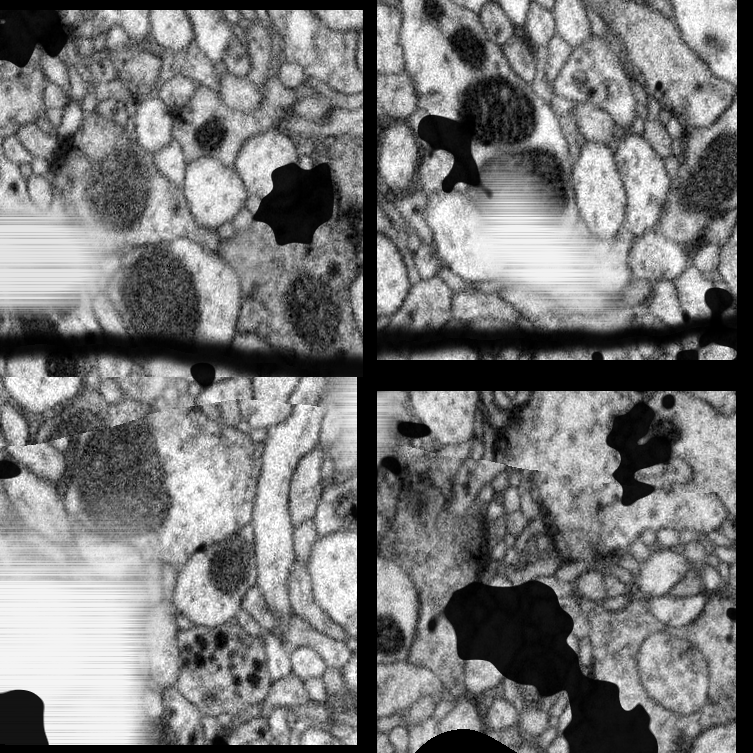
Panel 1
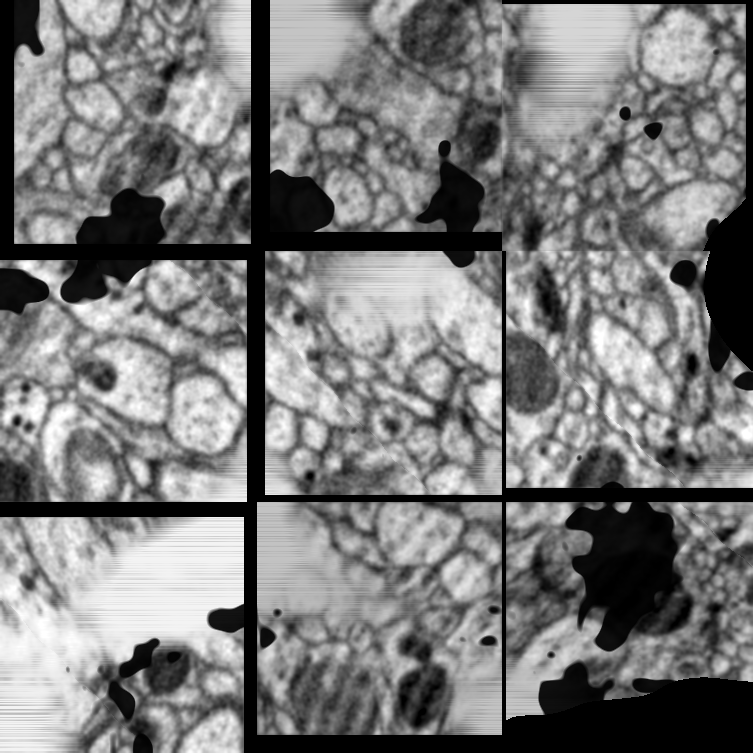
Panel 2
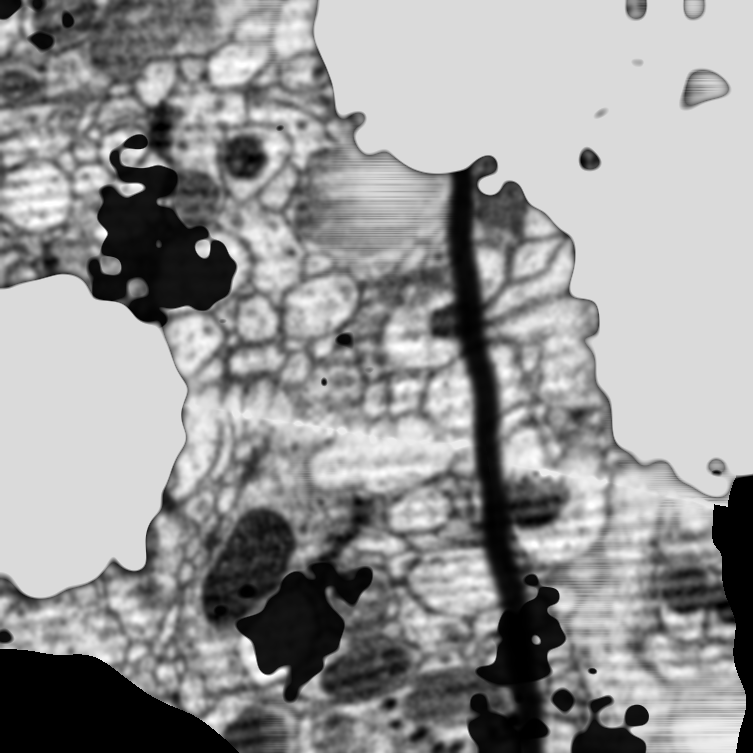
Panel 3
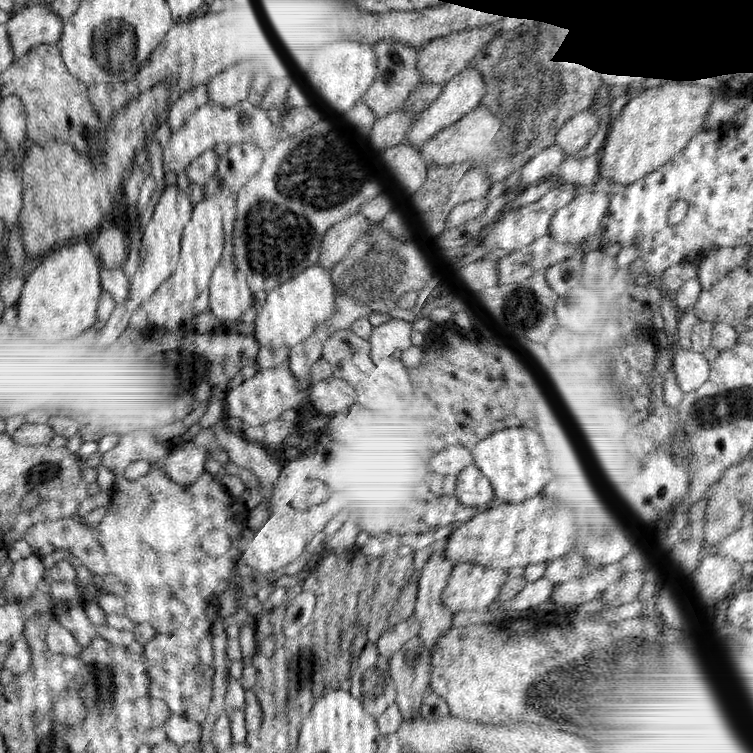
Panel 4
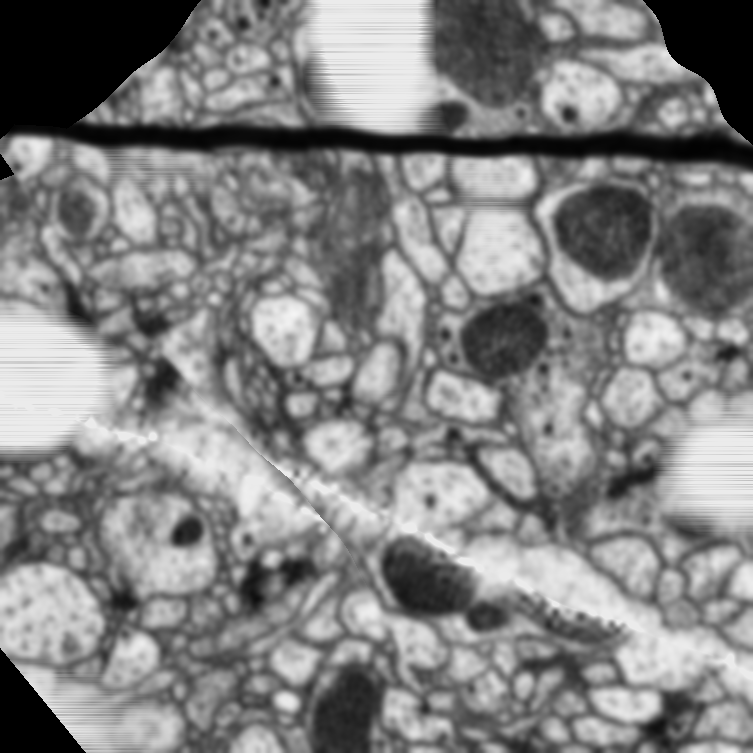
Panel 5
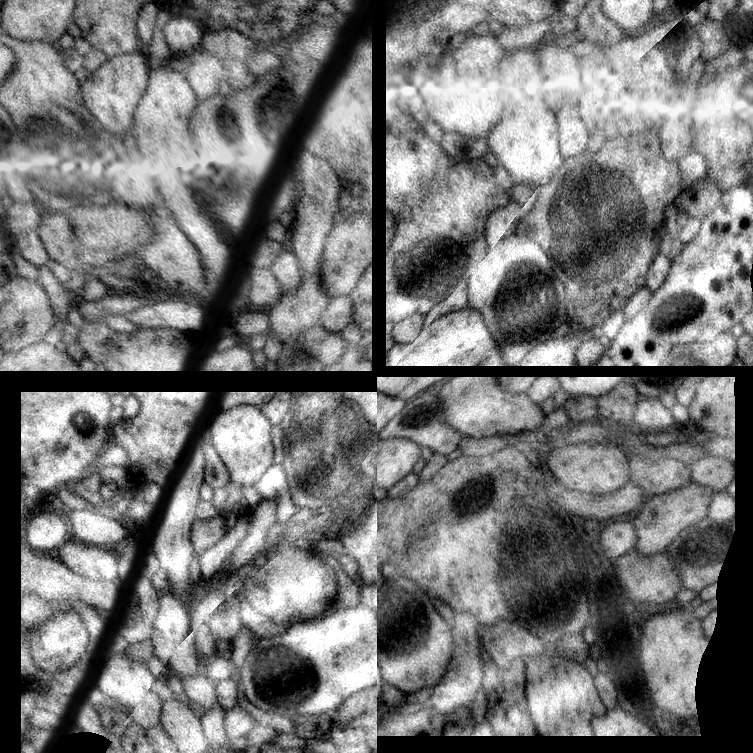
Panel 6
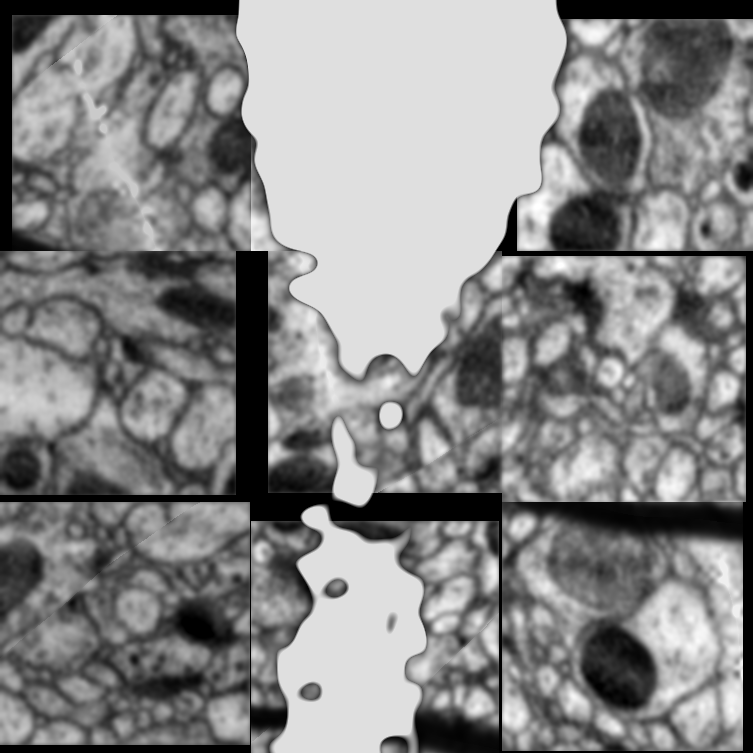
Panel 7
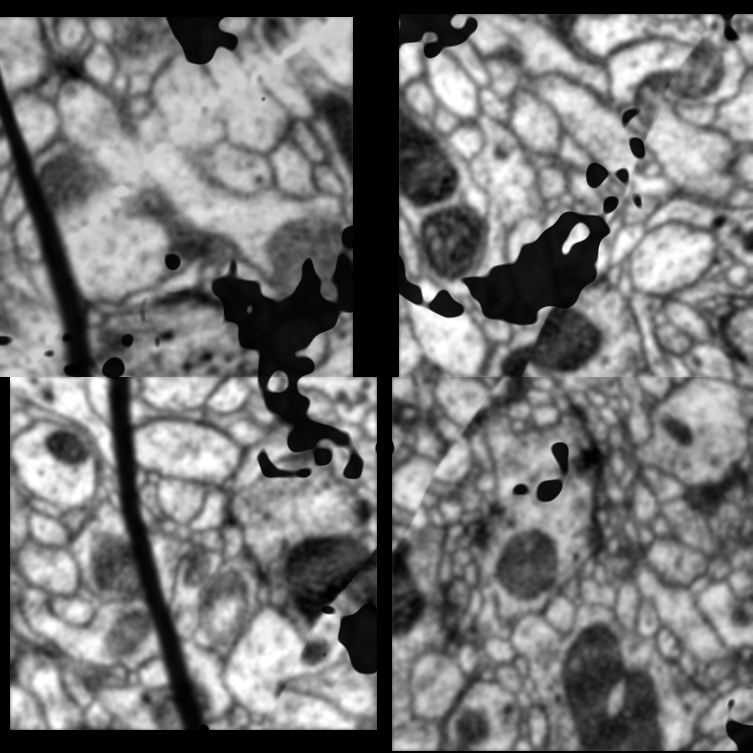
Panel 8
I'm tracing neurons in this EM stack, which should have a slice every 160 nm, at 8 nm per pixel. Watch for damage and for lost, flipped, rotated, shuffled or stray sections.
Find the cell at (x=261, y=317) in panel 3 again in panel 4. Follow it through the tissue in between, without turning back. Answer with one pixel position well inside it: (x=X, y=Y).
(x=330, y=397)

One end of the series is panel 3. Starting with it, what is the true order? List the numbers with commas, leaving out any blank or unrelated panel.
3, 2, 8, 4, 1, 5, 6, 7

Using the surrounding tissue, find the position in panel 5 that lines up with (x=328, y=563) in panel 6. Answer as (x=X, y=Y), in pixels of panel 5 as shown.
(x=319, y=173)

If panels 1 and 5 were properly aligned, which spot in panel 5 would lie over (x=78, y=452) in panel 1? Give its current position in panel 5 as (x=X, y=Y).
(x=513, y=31)

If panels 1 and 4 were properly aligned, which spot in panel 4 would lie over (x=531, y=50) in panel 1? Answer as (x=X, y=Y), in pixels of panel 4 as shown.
(x=297, y=106)

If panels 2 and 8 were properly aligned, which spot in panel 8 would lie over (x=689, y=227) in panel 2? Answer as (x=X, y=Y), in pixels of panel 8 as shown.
(x=733, y=435)

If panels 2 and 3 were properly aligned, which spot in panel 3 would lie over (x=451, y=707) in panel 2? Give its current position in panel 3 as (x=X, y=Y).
(x=213, y=170)

